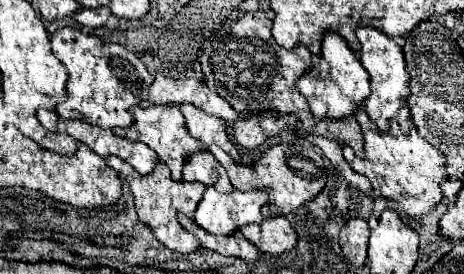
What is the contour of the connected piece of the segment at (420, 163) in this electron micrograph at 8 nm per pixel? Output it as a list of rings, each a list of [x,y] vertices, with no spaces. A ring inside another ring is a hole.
[[[364,107],[356,111],[356,119],[360,121],[364,133],[366,159],[360,159],[360,165],[356,165],[354,171],[366,175],[372,183],[372,189],[378,189],[382,197],[398,201],[408,217],[420,219],[422,215],[430,213],[444,197],[440,191],[440,183],[448,177],[446,157],[436,147],[432,147],[414,125],[410,129],[410,135],[404,135],[400,125],[396,123],[392,123],[390,129],[382,133],[378,131],[376,123],[372,123],[364,113]]]

